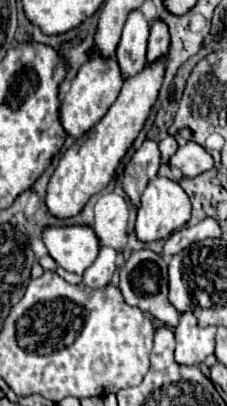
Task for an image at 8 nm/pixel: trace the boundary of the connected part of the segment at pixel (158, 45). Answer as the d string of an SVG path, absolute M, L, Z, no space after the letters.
M161 20L151 22L151 36L149 36L149 50L147 50L147 62L155 64L157 60L167 60L169 52L169 32L167 26Z

